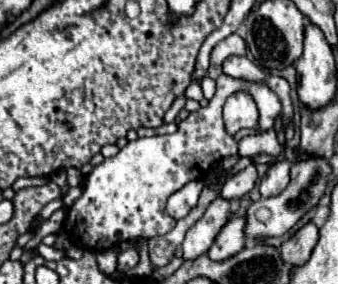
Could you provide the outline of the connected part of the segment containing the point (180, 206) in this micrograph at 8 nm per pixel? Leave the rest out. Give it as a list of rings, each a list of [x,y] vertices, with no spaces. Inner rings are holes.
[[[190,181],[188,185],[184,185],[180,191],[172,193],[168,203],[166,203],[166,211],[168,215],[172,215],[174,219],[184,219],[192,207],[196,207],[198,197],[202,193],[202,181]]]

